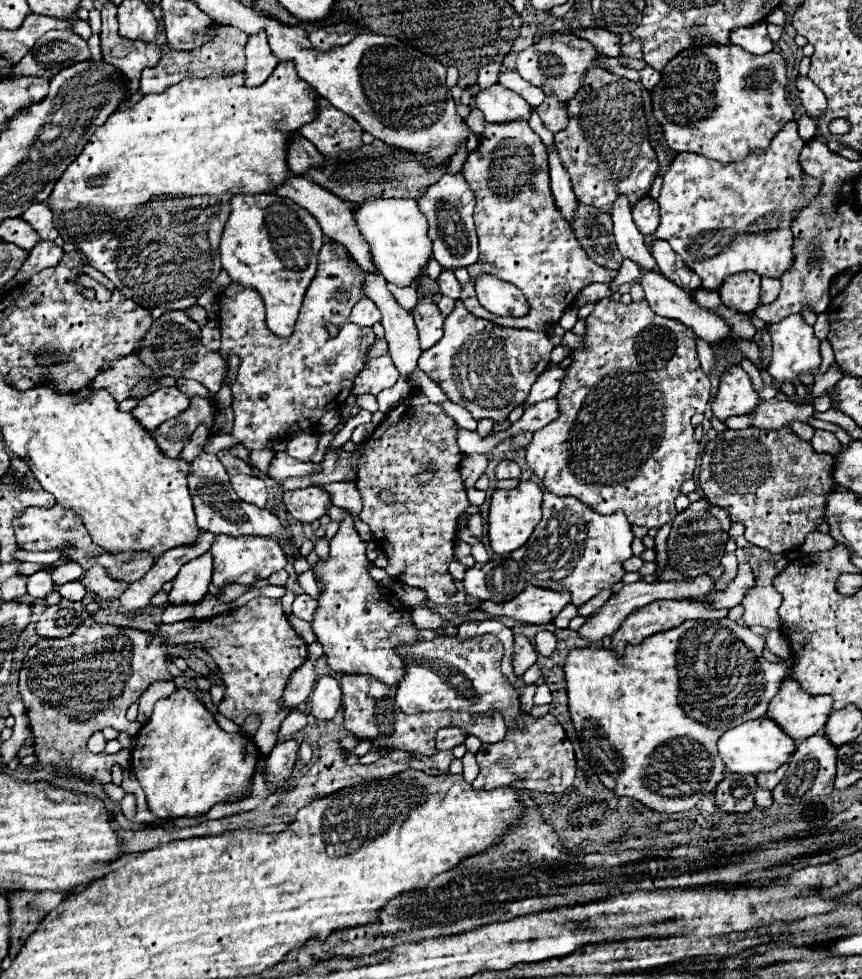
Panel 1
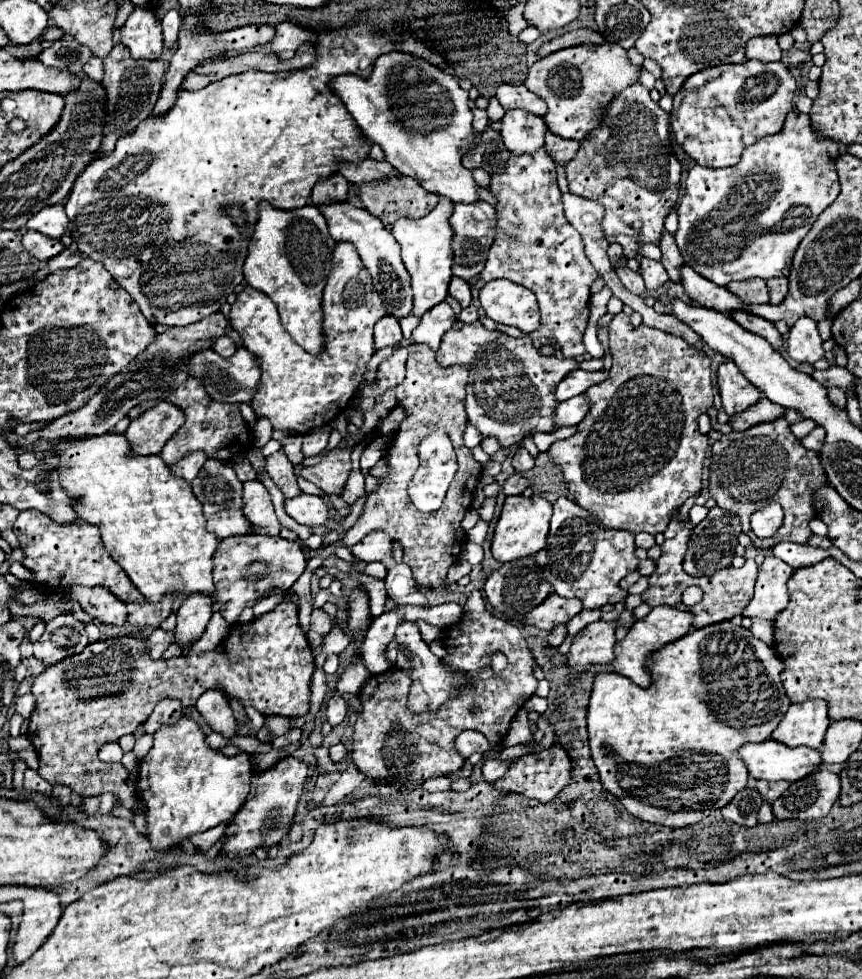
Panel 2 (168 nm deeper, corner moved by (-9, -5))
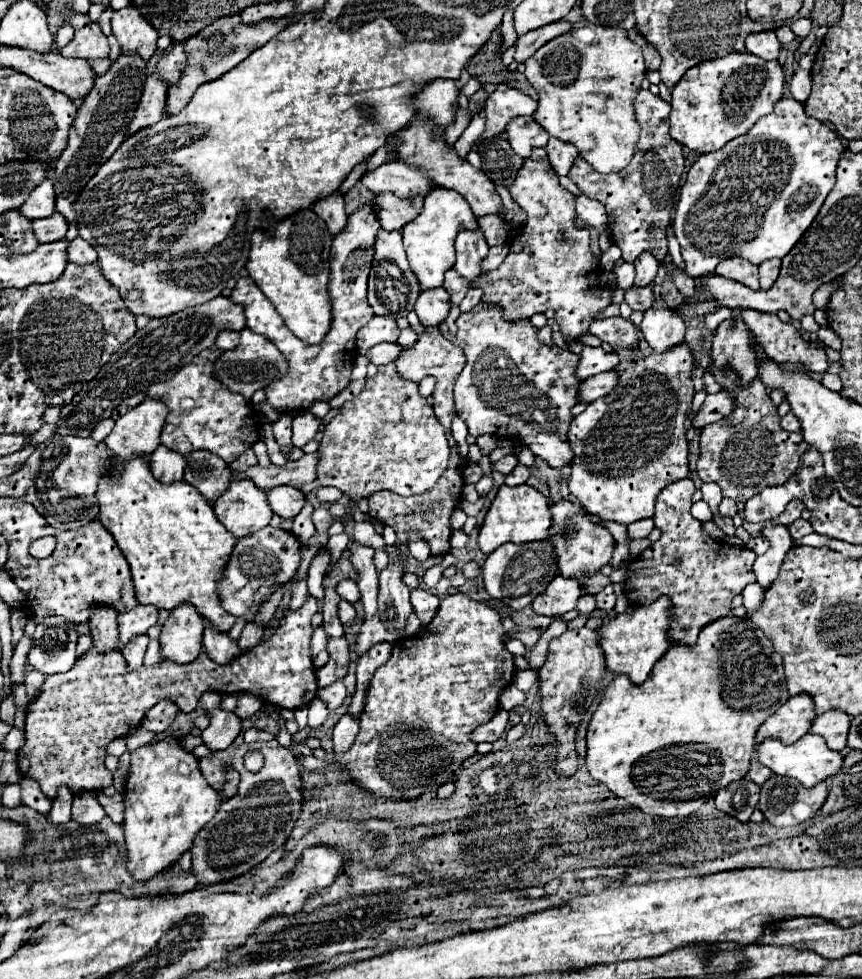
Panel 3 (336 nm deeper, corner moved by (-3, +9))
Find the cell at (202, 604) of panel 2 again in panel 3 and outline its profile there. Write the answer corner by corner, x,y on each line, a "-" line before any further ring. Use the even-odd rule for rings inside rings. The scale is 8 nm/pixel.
179,605
163,625
159,643
161,657
179,665
191,663
201,653
205,621
189,605

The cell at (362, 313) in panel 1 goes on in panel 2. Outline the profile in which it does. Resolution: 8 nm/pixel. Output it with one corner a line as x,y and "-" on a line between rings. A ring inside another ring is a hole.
385,315
381,317
377,323
375,323
375,347
381,349
385,345
393,345
397,347
399,339
403,339
401,335
401,327
399,327
399,321
391,315

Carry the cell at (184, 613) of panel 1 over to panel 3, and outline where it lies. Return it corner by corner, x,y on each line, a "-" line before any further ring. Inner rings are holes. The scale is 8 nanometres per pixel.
139,637
137,641
131,641
129,645
123,645
123,657
125,657
125,663
129,669
139,669
143,665
143,657
145,657
145,651
147,651
147,643
149,643
149,637

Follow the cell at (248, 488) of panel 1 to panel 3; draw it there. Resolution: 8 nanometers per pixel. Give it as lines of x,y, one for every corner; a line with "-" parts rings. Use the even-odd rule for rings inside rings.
233,481
229,489
213,503
217,519
235,537
251,535
269,525
273,511
265,501
267,493
251,481

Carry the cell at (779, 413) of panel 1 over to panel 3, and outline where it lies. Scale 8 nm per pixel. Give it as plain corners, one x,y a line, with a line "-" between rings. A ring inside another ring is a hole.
719,391
715,395
707,395
705,403
701,405
699,413
693,417
693,427
695,429
703,429
709,423
715,423
723,417
727,417
733,409
733,401
729,401
729,395

